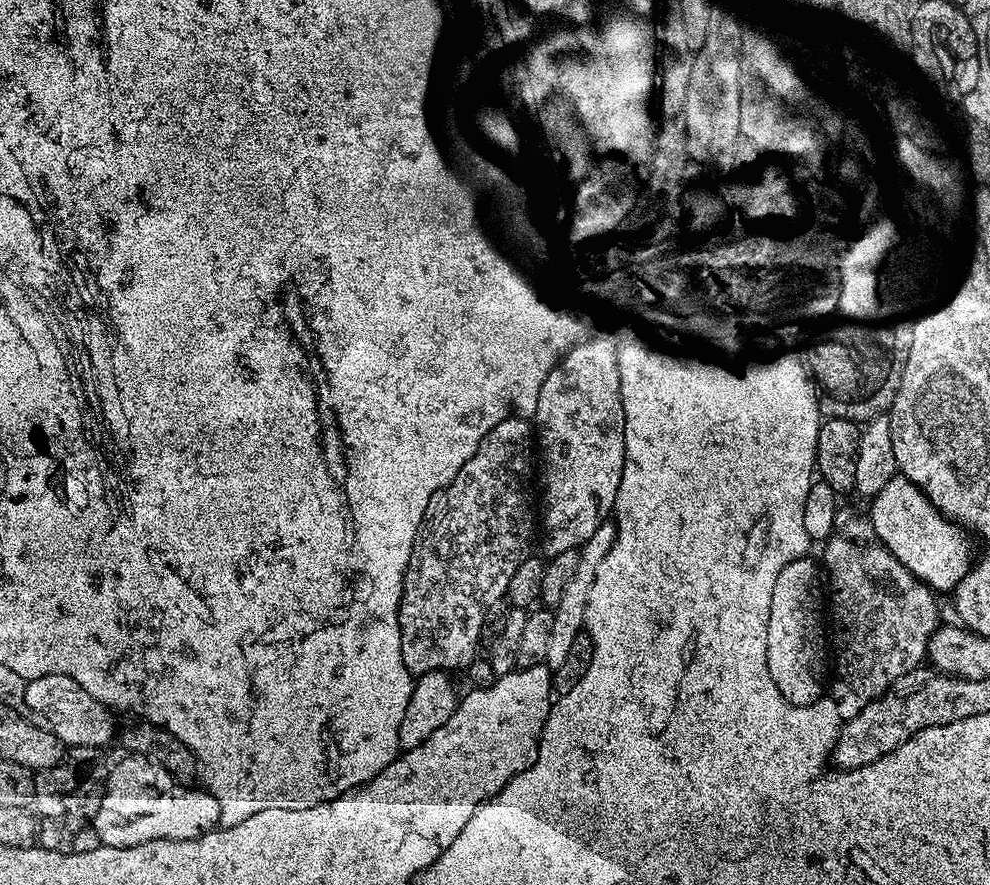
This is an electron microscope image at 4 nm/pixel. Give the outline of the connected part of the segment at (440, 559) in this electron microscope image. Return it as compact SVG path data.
M524 418L503 420L494 426L494 430L484 435L466 466L454 474L442 491L433 494L432 501L428 503L404 575L398 610L402 662L413 677L425 676L427 672L451 673L452 668L464 668L475 658L476 648L481 647L480 631L495 609L492 607L507 597L514 570L529 559L528 547L532 544L533 432L533 425Z

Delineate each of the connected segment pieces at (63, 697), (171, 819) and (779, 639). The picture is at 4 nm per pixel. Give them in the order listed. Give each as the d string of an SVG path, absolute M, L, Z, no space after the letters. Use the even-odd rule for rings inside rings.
M58 674L43 676L30 680L24 686L24 704L29 713L35 714L53 734L66 746L108 746L117 735L118 727L112 721L113 709L106 707L98 698L86 694L74 678L66 678ZM32 711L32 712L31 712ZM40 716L41 717L40 717ZM113 735L113 736L112 736Z
M124 754L120 761L111 765L110 771L106 777L106 787L102 798L101 809L93 818L91 825L96 828L98 835L101 838L103 847L106 848L129 848L130 846L142 846L146 842L154 842L155 840L197 840L201 832L207 832L215 829L220 824L220 807L216 799L210 793L201 790L199 787L188 788L192 786L185 786L176 777L167 772L161 764L156 763L155 760L150 760L146 756L138 756L135 754Z
M812 558L803 560L795 560L786 566L786 570L782 570L782 574L778 574L778 582L774 582L774 598L770 598L770 622L768 623L768 641L766 642L766 662L770 670L770 678L774 678L774 686L778 688L780 694L788 700L789 704L797 706L807 706L815 704L821 699L820 683L824 680L824 620L826 624L826 612L820 609L820 584L822 588L822 580L816 577L816 568L818 572L818 564L812 561Z

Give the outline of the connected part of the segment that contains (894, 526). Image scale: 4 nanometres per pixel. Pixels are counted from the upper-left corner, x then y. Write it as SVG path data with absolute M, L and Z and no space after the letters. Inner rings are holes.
M903 478L890 481L880 493L871 497L870 504L873 537L891 556L898 558L912 576L936 594L951 593L960 587L974 563L974 552L972 556L969 533L959 523L941 514L915 484Z

